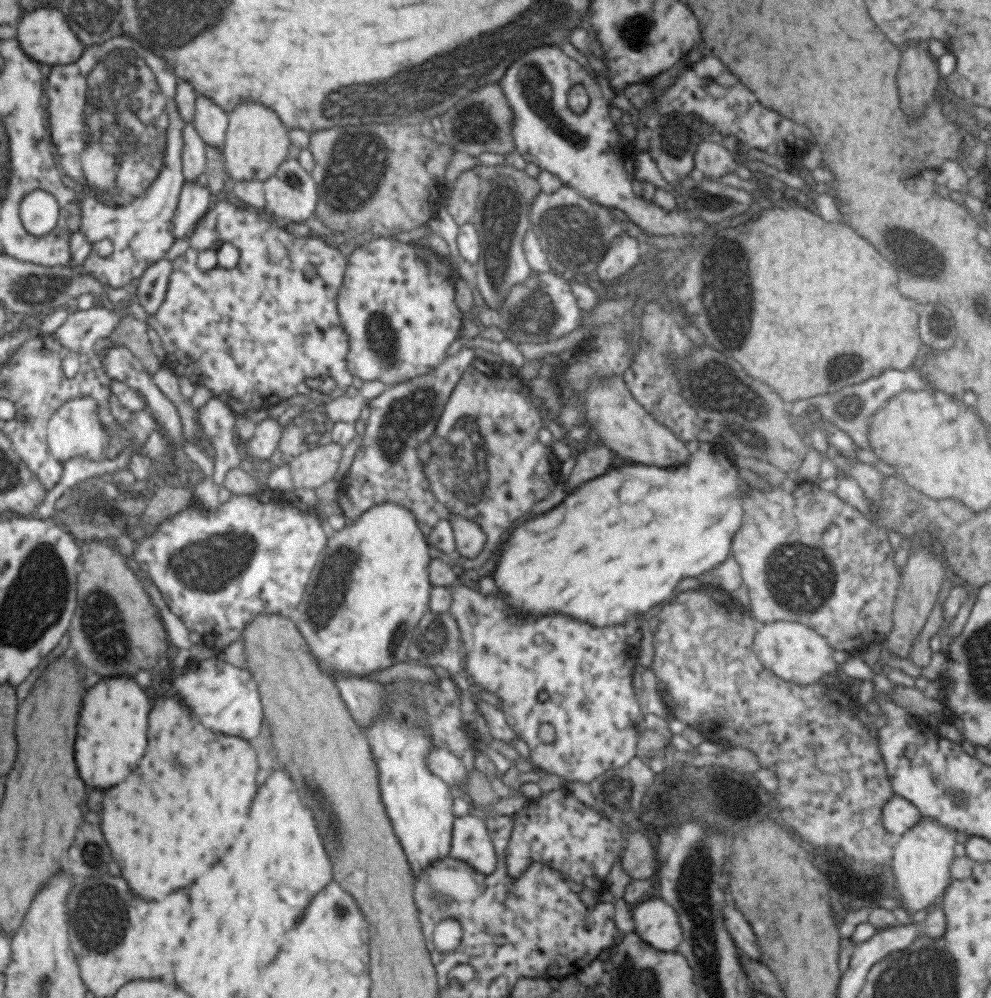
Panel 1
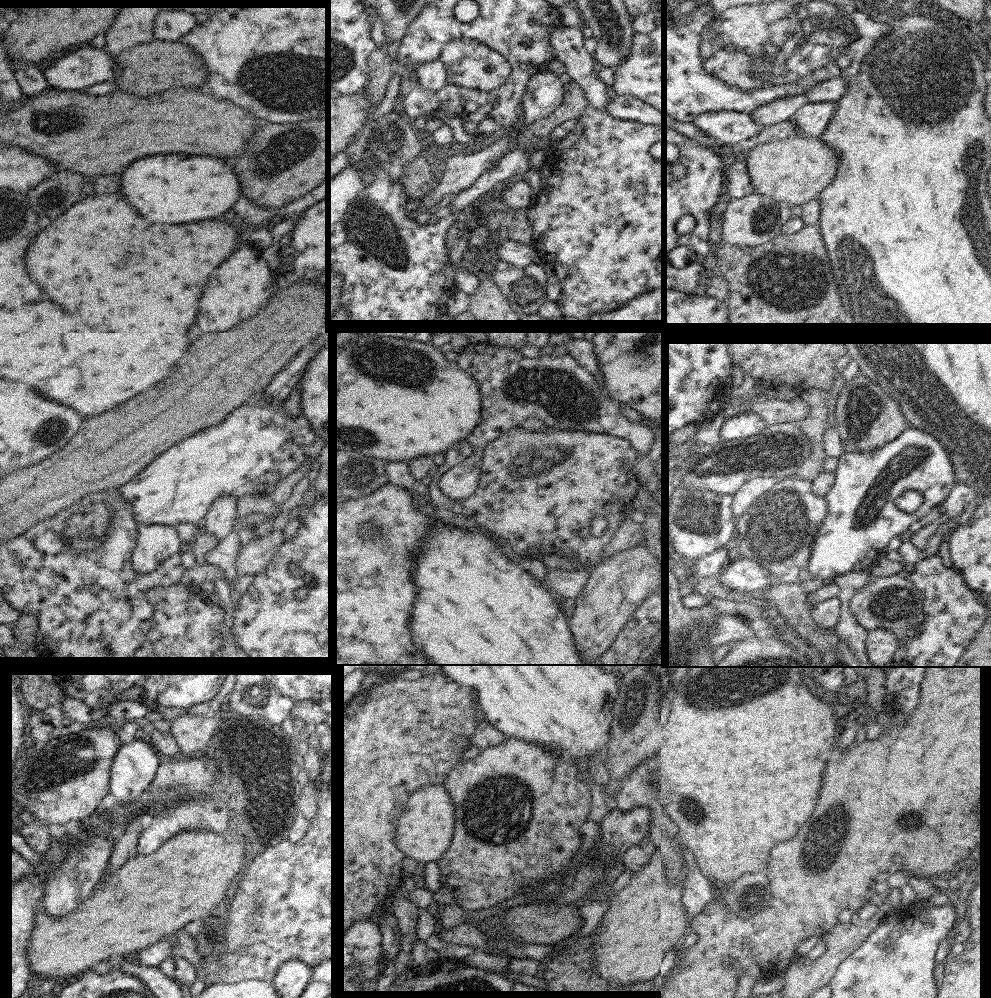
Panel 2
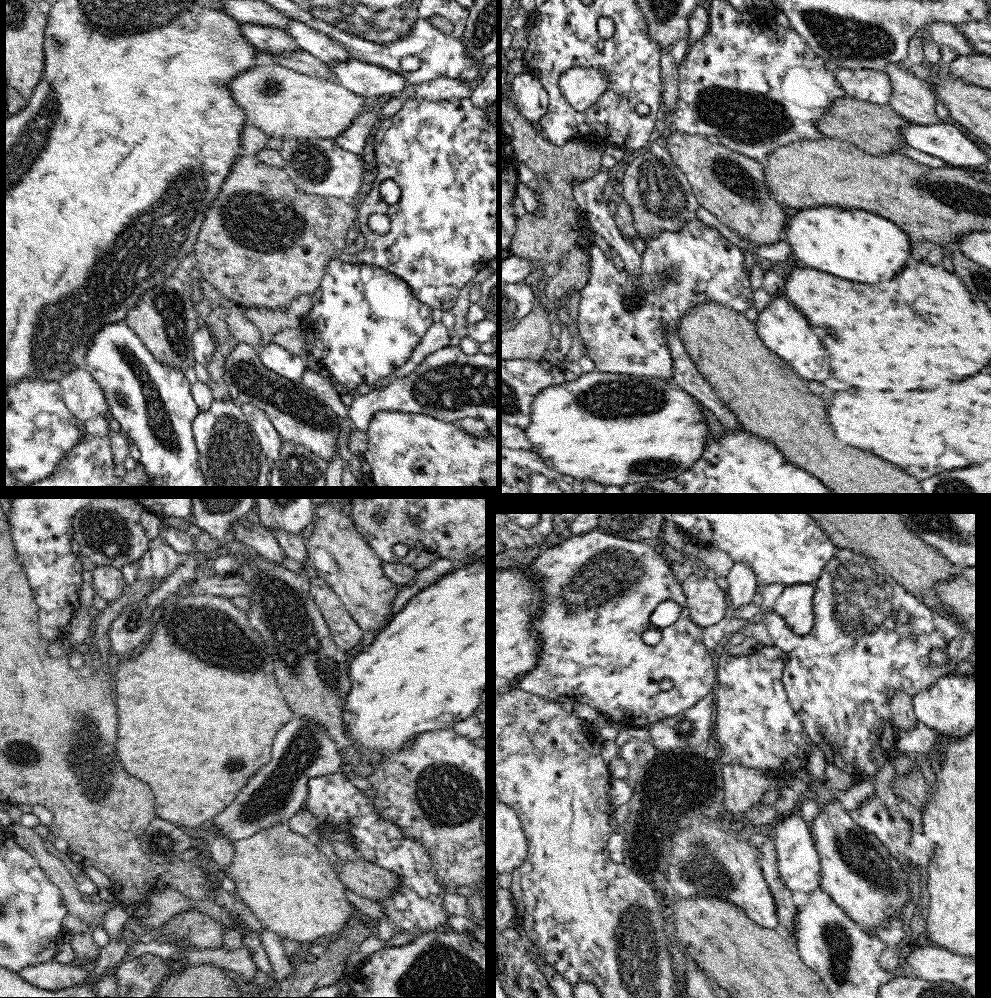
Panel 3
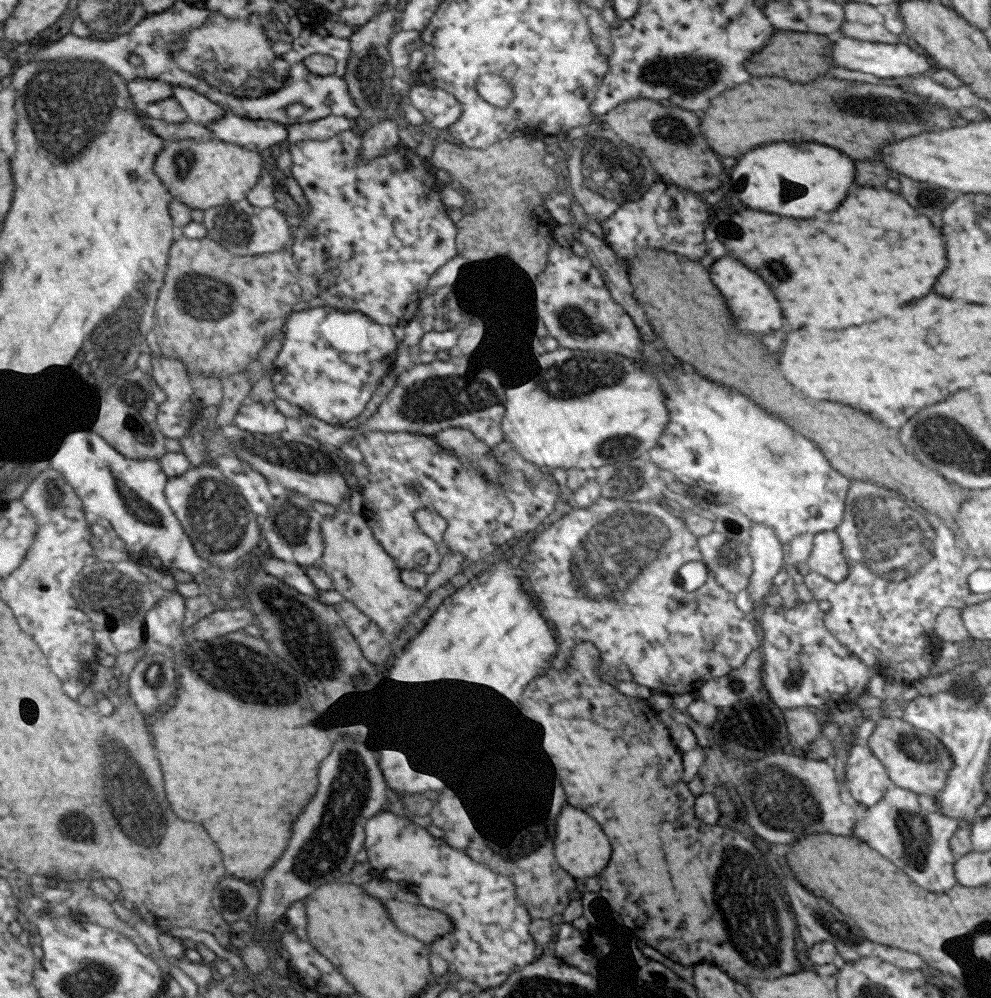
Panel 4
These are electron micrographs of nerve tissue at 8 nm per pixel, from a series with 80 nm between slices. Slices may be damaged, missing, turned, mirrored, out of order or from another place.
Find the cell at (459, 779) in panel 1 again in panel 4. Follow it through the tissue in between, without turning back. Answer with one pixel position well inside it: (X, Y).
(766, 552)

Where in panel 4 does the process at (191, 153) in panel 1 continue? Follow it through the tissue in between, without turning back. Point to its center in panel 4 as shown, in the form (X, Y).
(199, 109)

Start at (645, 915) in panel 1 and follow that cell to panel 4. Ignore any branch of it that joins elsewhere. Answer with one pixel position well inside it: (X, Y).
(866, 780)

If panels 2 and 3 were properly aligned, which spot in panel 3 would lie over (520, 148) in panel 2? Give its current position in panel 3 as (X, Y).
(542, 158)

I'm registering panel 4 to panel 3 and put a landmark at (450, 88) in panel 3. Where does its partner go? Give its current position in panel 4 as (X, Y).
(345, 125)

